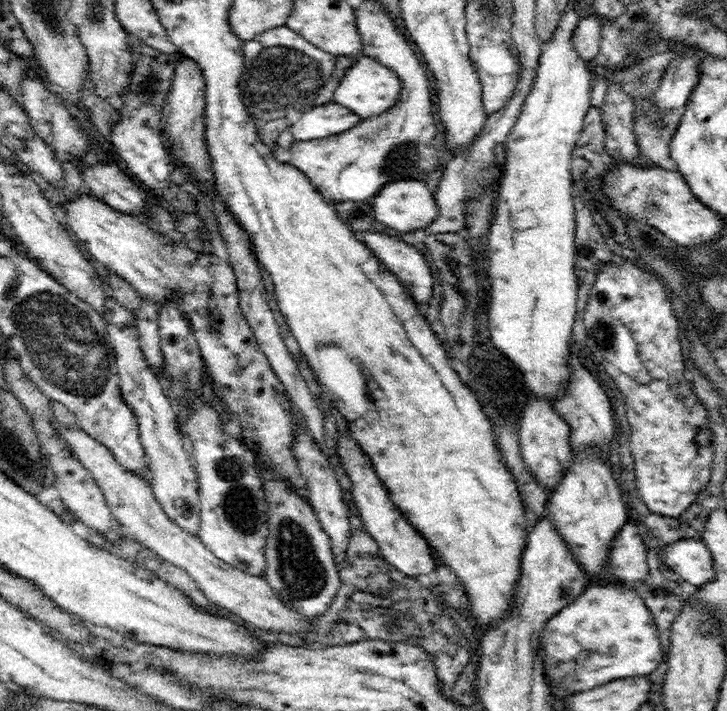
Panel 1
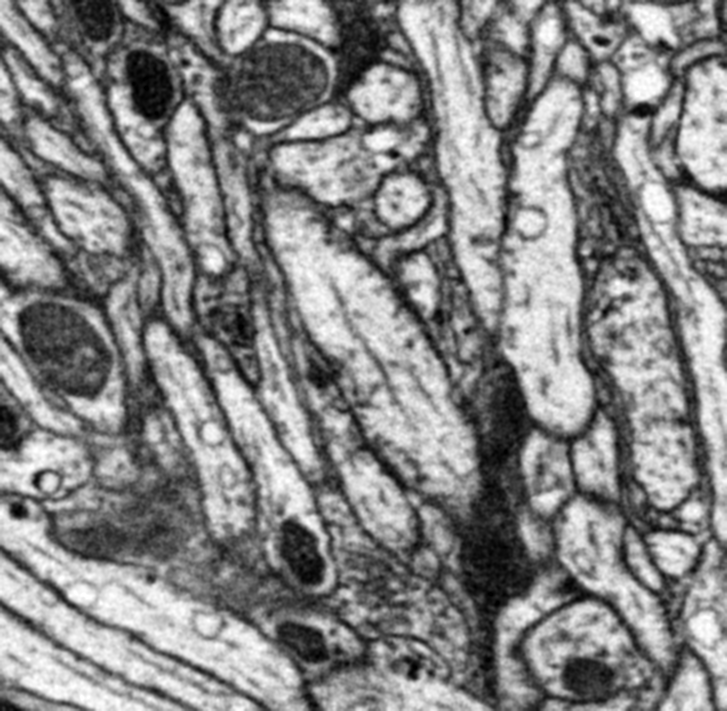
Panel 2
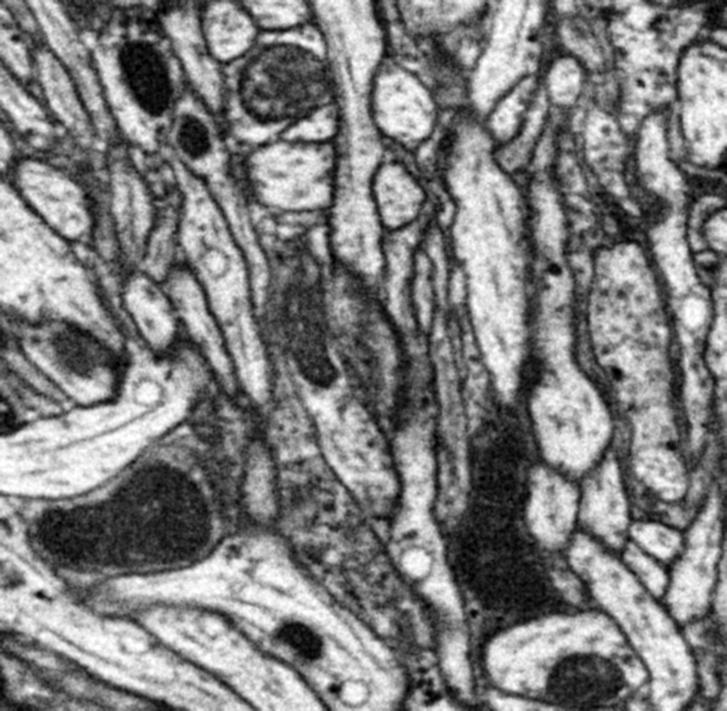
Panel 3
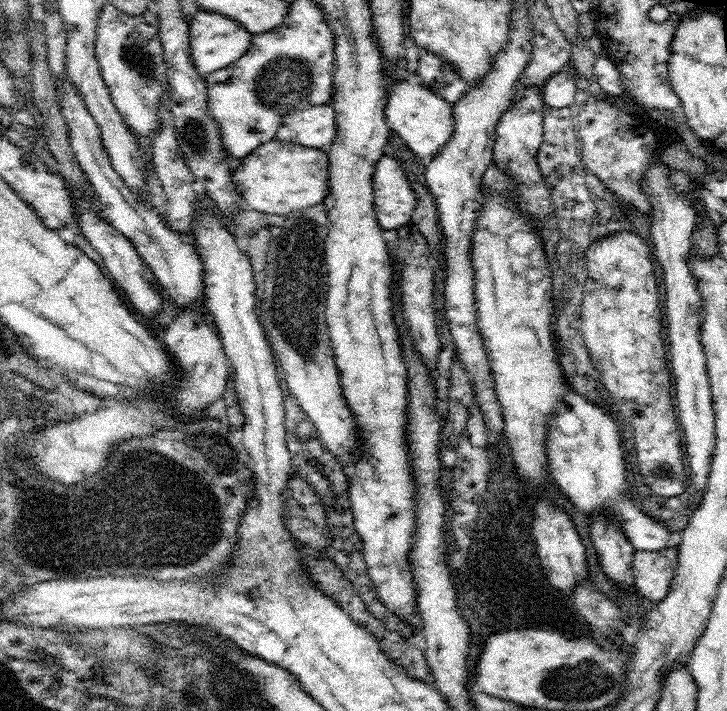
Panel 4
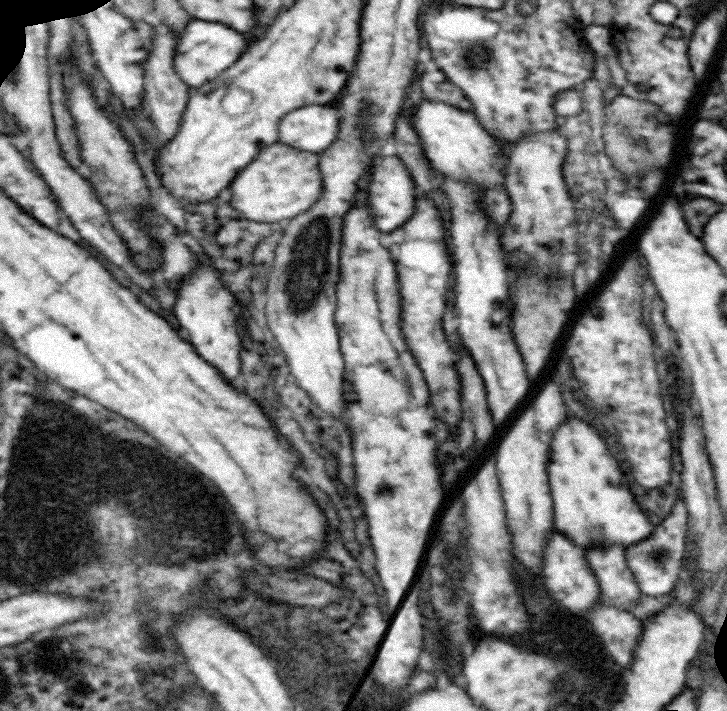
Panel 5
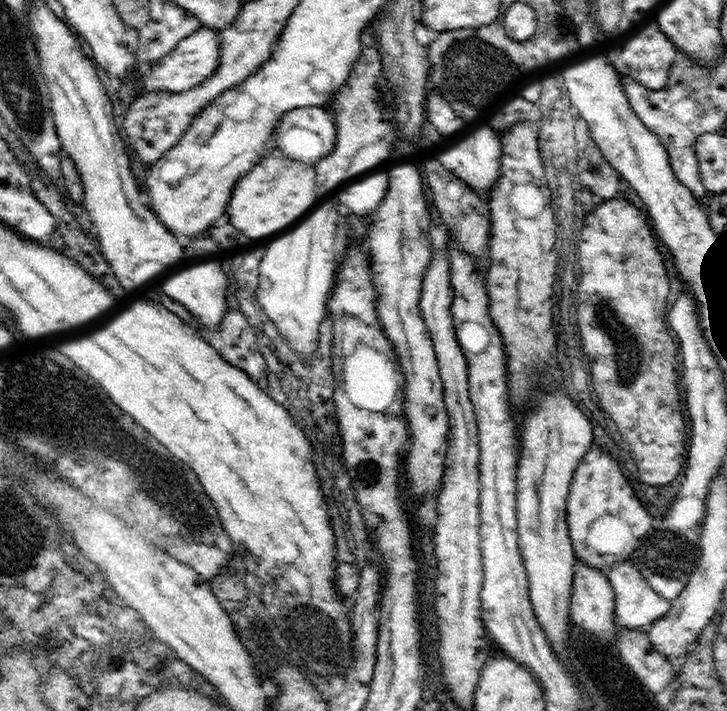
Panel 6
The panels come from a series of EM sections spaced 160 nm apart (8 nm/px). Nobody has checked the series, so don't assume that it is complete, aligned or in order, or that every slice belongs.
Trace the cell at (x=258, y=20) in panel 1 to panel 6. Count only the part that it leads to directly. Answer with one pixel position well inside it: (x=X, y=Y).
(x=194, y=61)

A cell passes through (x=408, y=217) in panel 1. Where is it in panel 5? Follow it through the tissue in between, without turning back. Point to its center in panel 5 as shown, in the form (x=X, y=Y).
(x=392, y=197)

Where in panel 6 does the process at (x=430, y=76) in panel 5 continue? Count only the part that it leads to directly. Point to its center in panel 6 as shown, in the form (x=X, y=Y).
(x=439, y=111)

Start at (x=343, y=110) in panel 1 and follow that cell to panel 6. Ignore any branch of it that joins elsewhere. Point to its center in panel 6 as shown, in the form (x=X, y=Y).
(x=306, y=136)

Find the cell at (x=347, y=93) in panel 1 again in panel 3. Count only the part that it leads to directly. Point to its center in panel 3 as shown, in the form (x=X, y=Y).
(x=403, y=108)

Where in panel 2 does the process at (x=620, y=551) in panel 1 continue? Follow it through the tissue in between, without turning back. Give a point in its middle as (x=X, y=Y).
(x=638, y=560)

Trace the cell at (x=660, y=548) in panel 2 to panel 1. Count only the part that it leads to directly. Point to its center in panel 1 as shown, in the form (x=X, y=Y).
(x=690, y=559)

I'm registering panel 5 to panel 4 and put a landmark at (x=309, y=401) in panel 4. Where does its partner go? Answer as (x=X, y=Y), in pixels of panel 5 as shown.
(x=320, y=407)

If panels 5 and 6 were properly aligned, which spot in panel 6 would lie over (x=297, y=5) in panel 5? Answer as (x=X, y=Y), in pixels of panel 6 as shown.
(x=296, y=9)

